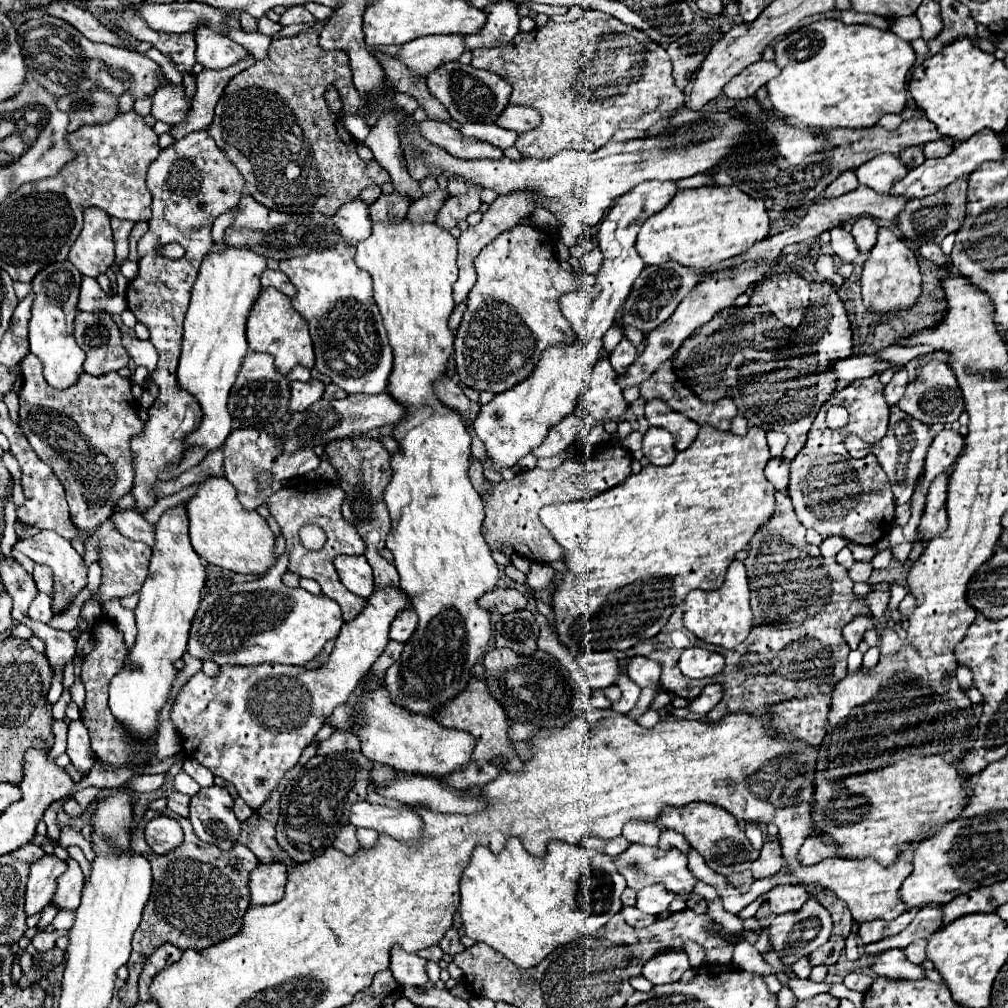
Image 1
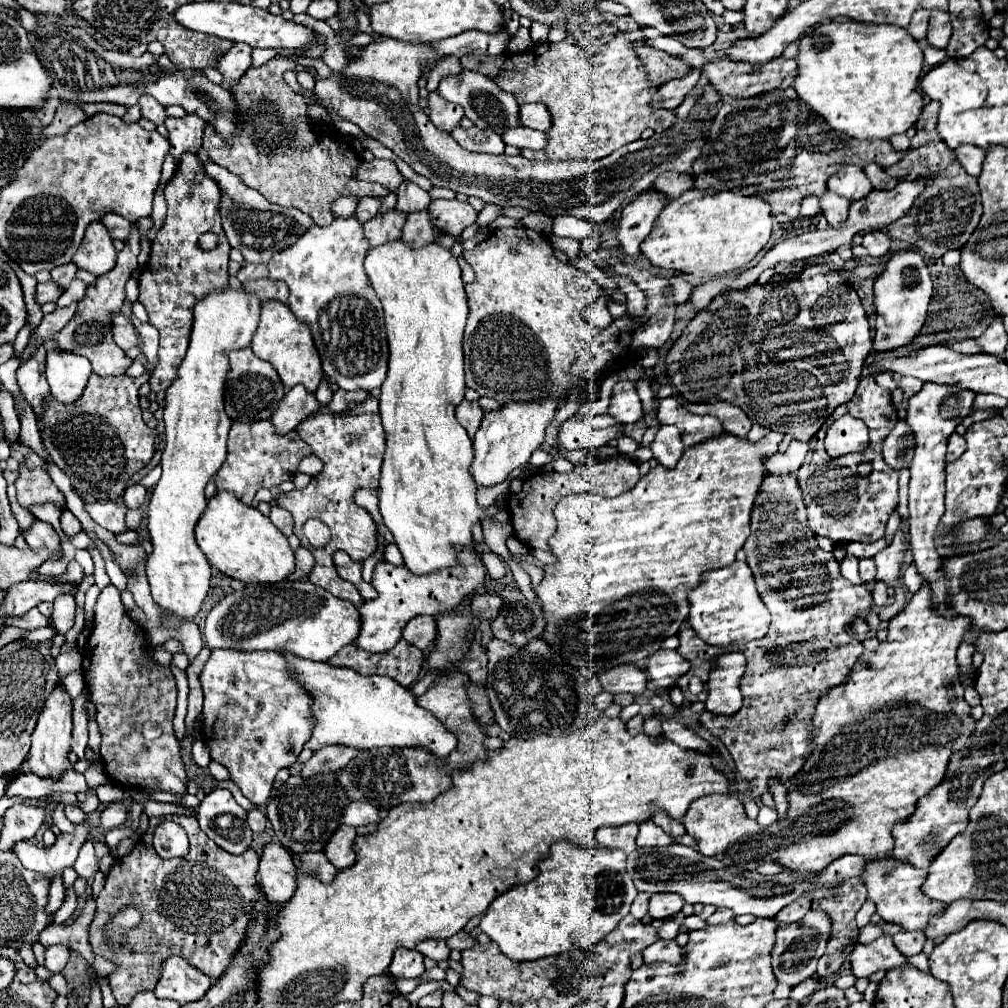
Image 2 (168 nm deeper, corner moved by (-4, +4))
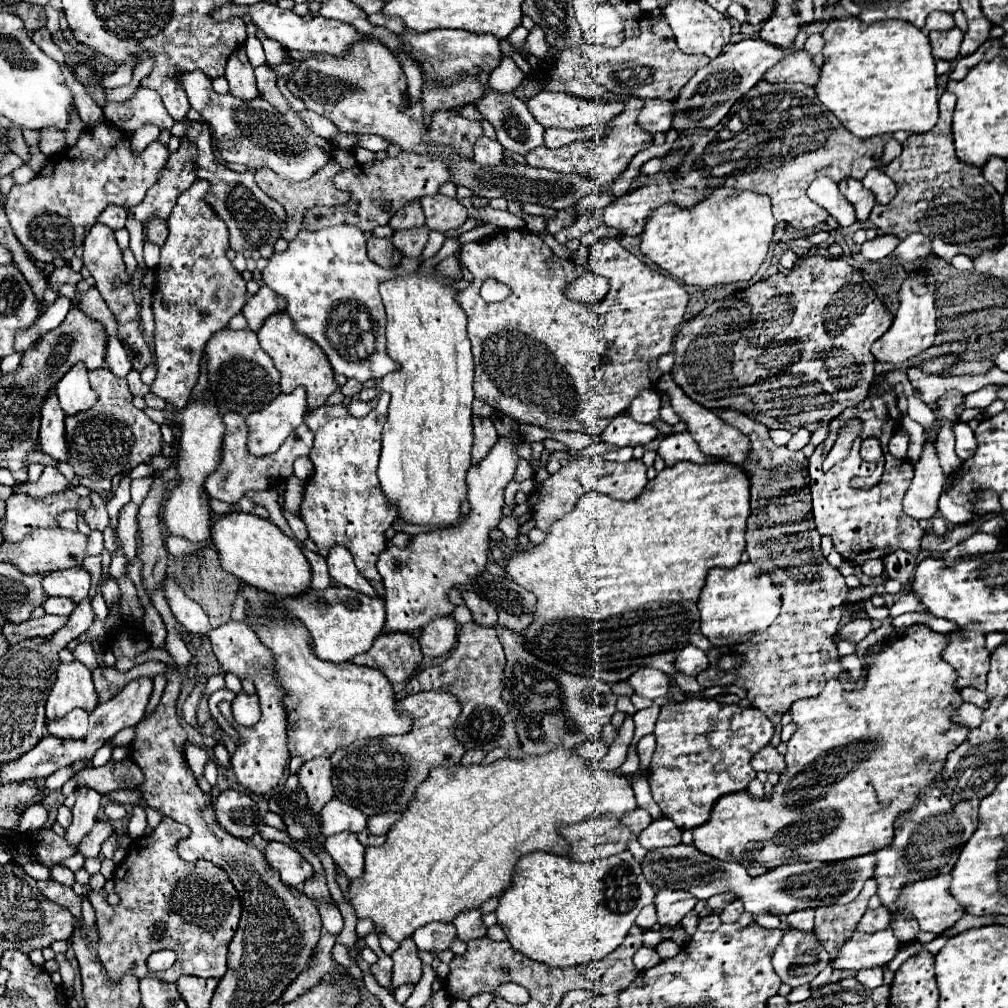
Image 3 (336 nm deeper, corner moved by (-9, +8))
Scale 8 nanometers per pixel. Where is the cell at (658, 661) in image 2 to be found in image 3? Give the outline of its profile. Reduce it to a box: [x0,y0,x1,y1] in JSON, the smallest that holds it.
[675,645,709,675]

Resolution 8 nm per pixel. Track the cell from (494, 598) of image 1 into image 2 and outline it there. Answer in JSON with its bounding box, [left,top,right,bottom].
[472,593,502,619]

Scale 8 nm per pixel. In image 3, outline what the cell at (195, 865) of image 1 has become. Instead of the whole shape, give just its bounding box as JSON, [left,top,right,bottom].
[87,817,241,983]

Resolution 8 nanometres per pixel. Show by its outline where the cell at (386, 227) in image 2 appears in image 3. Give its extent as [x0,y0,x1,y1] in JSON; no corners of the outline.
[367,237,403,267]

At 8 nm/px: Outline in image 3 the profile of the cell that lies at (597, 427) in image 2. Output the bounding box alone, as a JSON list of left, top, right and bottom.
[603,415,659,447]

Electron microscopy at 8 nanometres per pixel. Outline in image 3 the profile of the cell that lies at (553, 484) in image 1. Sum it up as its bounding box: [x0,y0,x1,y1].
[533,457,647,531]

